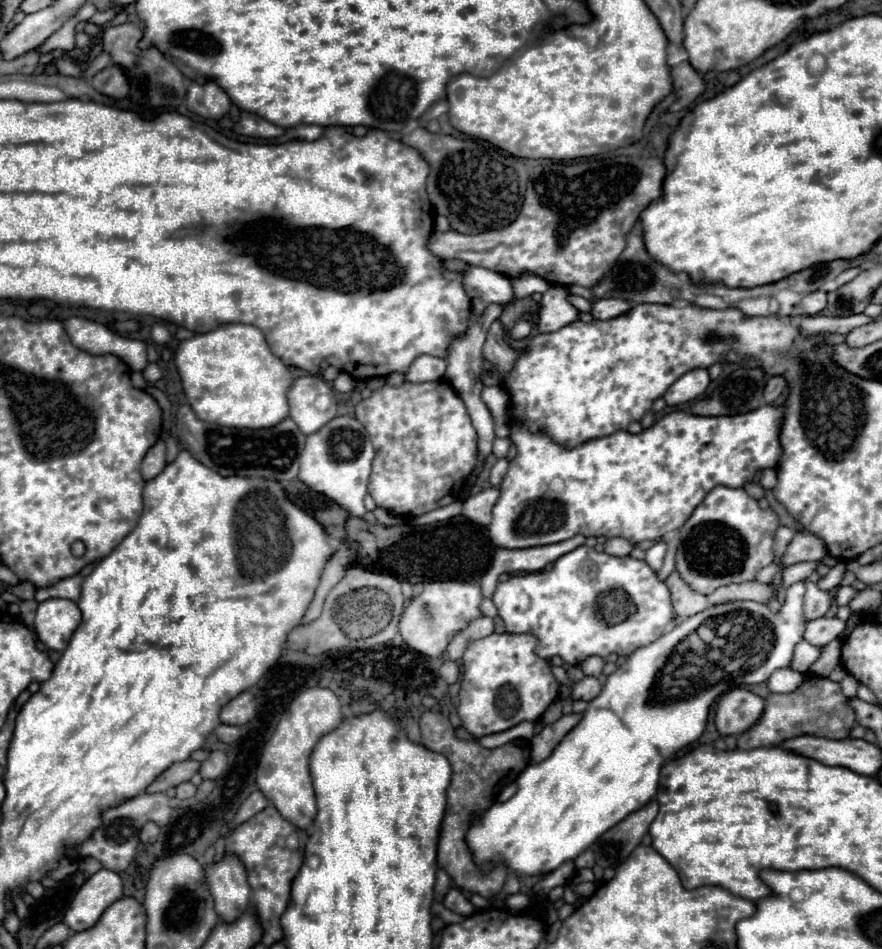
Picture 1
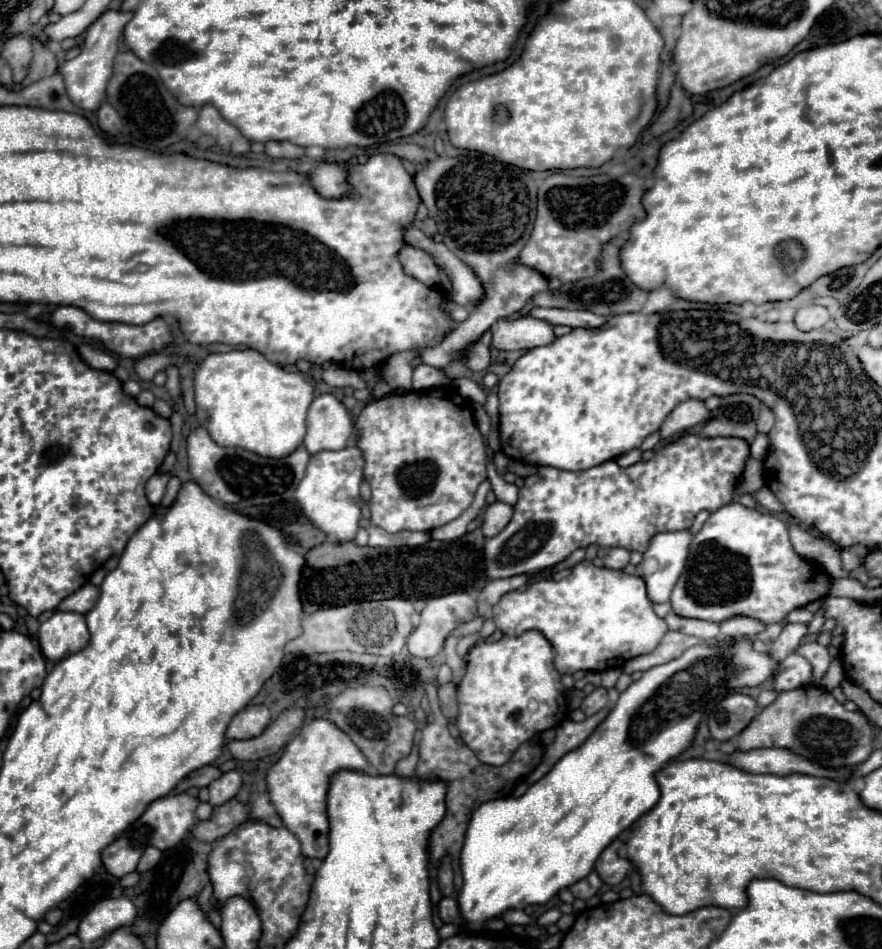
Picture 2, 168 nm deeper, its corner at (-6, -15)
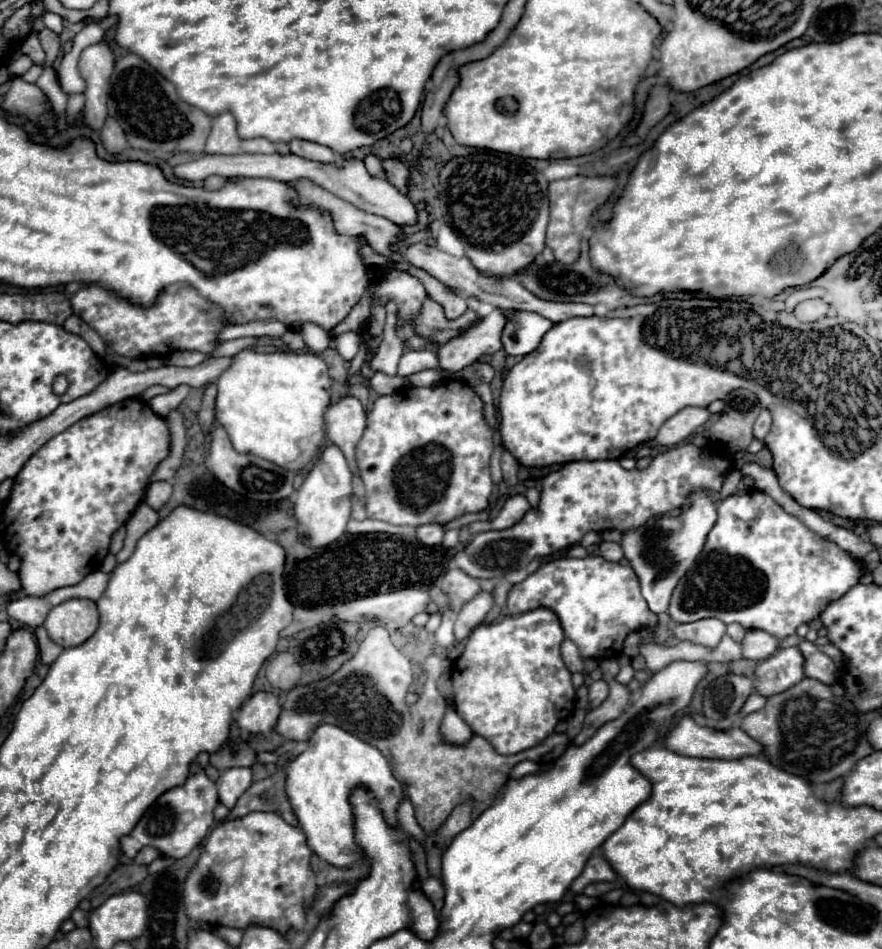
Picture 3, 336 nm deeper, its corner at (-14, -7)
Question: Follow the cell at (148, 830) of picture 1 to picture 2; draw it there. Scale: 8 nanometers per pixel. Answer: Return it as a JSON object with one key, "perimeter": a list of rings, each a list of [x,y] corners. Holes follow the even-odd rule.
{"perimeter":[[[146,847],[144,855],[142,855],[140,863],[138,863],[138,871],[142,873],[142,871],[152,869],[152,867],[160,861],[160,857],[162,857],[162,851],[160,851],[160,849],[156,849],[156,847]]]}

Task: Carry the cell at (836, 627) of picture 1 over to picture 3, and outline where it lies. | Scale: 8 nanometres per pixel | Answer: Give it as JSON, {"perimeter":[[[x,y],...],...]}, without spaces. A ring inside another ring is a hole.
{"perimeter":[[[802,641],[802,643],[798,645],[798,649],[800,649],[802,657],[804,657],[804,675],[806,675],[806,677],[818,679],[818,681],[822,681],[822,683],[826,683],[826,685],[836,683],[836,677],[834,677],[836,665],[834,665],[834,661],[832,661],[830,657],[822,655],[822,653],[816,649],[816,645],[810,643],[810,641]]]}

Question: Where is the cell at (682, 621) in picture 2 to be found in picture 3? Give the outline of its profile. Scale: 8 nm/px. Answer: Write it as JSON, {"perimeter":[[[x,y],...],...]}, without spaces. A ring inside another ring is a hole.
{"perimeter":[[[702,619],[698,623],[686,623],[686,625],[672,625],[668,629],[670,637],[676,637],[680,641],[690,641],[694,645],[704,645],[708,649],[716,649],[720,639],[726,635],[726,625],[718,619]]]}

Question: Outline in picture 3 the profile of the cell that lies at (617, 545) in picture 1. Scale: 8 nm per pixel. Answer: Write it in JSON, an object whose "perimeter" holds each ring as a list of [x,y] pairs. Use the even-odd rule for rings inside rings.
{"perimeter":[[[602,541],[600,543],[600,555],[606,559],[606,561],[620,561],[622,559],[622,547],[618,547],[618,543],[612,543],[612,541]]]}

